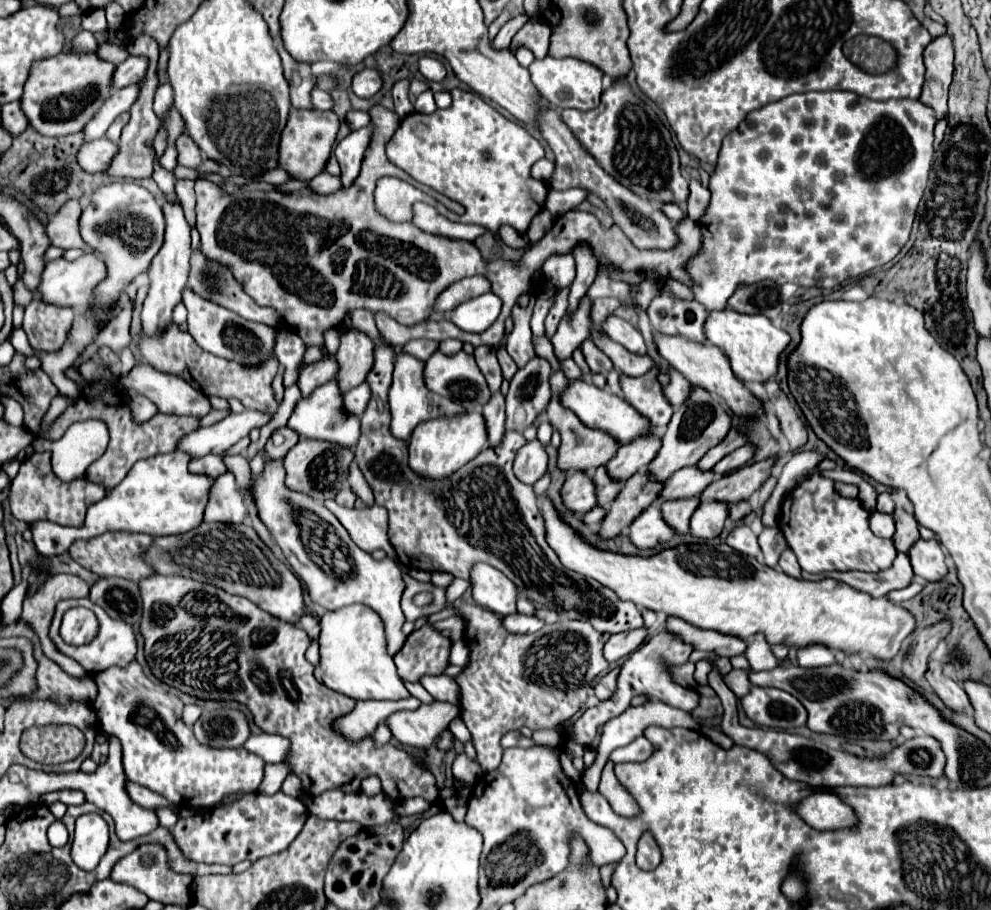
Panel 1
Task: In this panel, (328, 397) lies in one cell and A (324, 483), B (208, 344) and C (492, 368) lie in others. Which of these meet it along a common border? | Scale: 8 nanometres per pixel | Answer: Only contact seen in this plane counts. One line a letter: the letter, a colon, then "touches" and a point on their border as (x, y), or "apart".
A: touches (328, 441)
B: apart
C: apart

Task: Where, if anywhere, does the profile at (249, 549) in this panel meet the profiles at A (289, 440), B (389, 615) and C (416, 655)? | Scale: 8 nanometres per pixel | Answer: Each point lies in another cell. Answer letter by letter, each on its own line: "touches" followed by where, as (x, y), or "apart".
A: apart
B: touches (294, 572)
C: apart

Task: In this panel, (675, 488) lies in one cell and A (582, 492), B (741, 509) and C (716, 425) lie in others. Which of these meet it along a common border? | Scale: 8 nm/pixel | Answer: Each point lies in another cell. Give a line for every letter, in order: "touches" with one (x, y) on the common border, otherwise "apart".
A: apart
B: apart
C: touches (680, 469)

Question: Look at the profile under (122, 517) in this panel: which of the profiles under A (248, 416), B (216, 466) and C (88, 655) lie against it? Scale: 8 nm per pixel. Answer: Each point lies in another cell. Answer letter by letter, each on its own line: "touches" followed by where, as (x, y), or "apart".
A: touches (185, 452)
B: touches (198, 473)
C: apart

